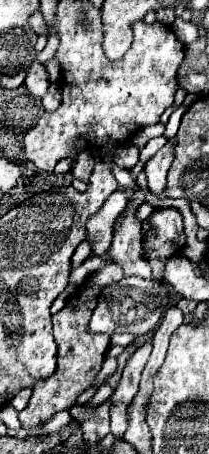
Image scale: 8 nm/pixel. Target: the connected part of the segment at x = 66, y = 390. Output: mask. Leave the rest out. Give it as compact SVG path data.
M107 265L87 277L83 285L79 285L73 297L67 299L67 305L53 315L53 335L57 341L57 369L53 377L47 381L37 381L33 385L33 395L29 405L19 413L19 421L25 429L41 429L55 413L73 405L73 401L91 385L95 375L99 373L105 353L109 349L109 335L93 335L89 333L89 317L97 307L97 297L101 297L101 289L105 285L113 285L115 281L123 279L123 269L119 265Z

